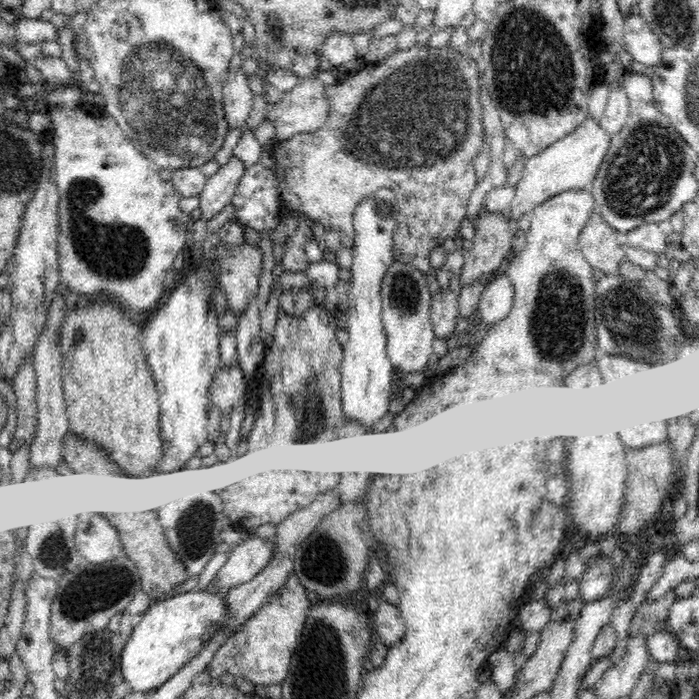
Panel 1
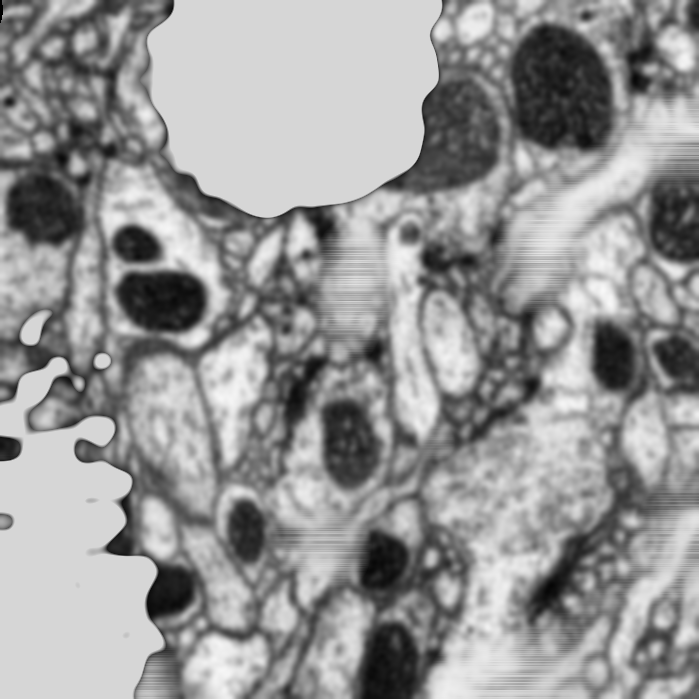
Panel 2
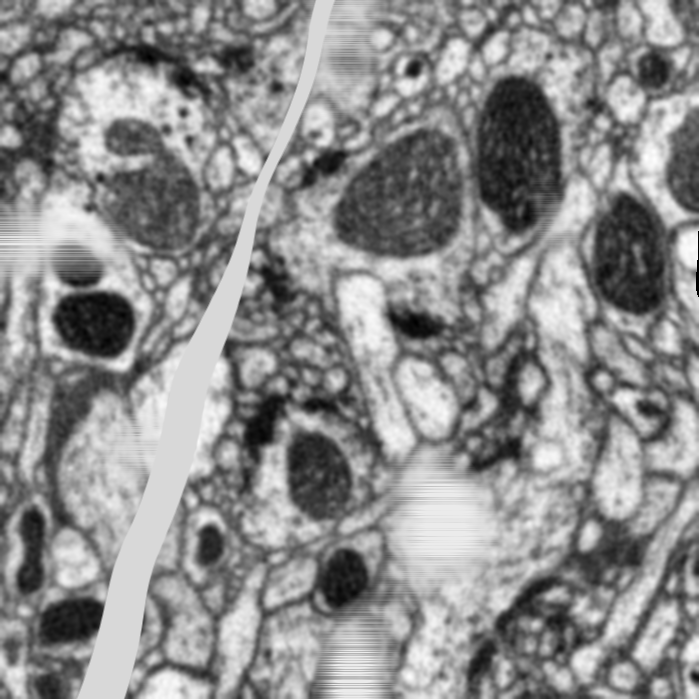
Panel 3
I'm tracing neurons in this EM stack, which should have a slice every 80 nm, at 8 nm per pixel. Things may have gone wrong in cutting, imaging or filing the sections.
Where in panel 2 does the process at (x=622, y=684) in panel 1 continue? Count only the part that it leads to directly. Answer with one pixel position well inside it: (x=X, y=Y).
(x=695, y=600)

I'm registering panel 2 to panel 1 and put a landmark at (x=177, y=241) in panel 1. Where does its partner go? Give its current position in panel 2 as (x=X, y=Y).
(x=227, y=297)

